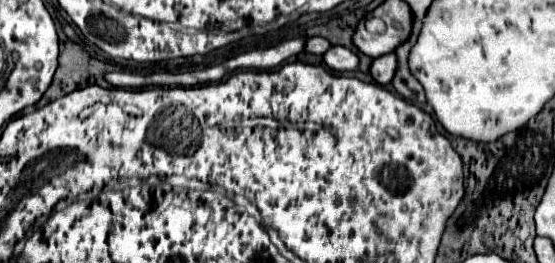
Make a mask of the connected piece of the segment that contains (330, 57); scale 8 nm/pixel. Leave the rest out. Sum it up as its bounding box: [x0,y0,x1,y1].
[324,45,358,71]

